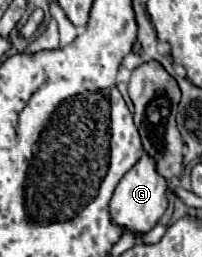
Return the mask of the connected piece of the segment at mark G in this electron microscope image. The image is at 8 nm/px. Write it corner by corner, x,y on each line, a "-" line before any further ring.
144,154
138,160
138,164
118,184
118,188
112,196
112,202
110,202
110,218
114,224
124,228
126,232
132,232
138,238
142,238
146,232
150,232
158,224
158,220
166,212
166,206
168,206
166,180
162,180
162,176
158,176
158,172
154,172
154,160
150,160
150,156

